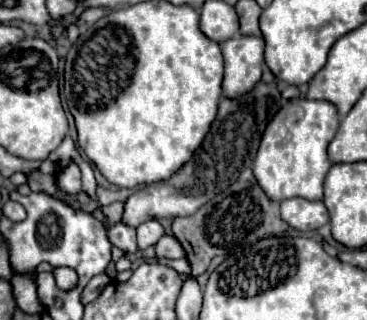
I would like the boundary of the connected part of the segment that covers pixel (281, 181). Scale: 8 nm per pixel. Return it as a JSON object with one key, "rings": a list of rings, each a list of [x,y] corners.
{"rings":[[[291,99],[281,107],[281,113],[269,121],[261,145],[253,161],[253,175],[267,197],[285,201],[291,197],[305,197],[309,201],[323,199],[323,179],[331,169],[327,145],[339,127],[337,109],[329,101]]]}

